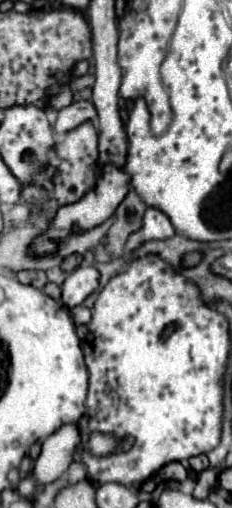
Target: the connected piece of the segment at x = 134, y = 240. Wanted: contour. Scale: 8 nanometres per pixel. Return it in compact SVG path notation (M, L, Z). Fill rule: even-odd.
M146 208L142 226L128 238L126 250L132 252L148 240L154 240L154 238L164 240L164 238L172 238L174 234L176 234L176 230L172 228L172 222L168 220L168 216L164 216L164 212L160 212L158 208Z

